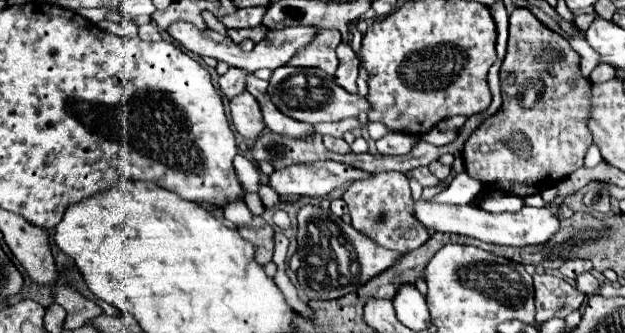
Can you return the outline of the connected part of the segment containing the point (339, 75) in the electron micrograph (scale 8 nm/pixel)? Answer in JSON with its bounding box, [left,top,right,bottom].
[333,43,357,93]

